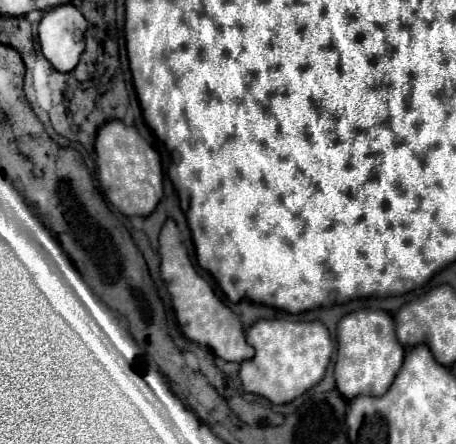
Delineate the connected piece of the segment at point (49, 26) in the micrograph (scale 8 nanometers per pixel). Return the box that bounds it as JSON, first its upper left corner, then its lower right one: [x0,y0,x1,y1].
[39,4,87,72]

